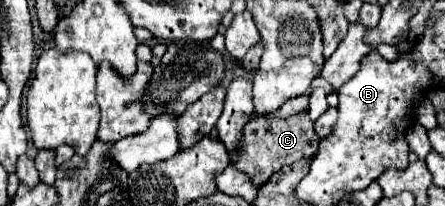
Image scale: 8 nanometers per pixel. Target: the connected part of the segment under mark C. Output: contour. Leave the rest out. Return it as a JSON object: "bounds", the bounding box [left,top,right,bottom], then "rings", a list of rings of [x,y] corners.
{"bounds":[238,113,320,185],"rings":[[[298,113],[288,119],[252,119],[244,127],[244,141],[238,149],[238,165],[254,183],[264,185],[272,173],[280,171],[282,165],[292,165],[304,157],[312,157],[318,151],[320,137],[314,133],[314,123],[308,113]]]}

